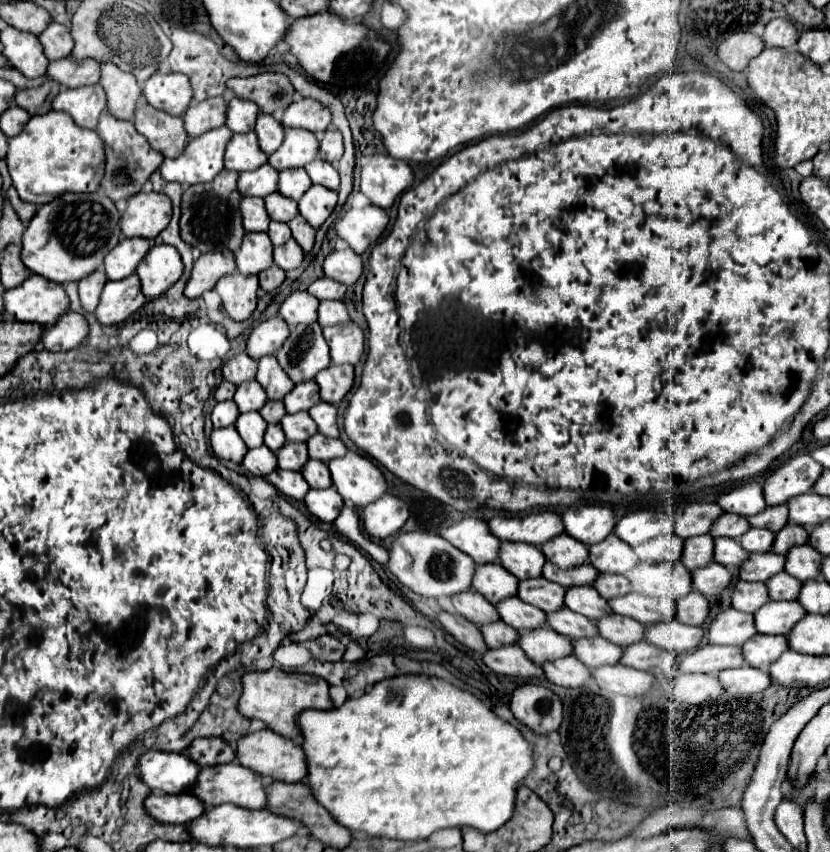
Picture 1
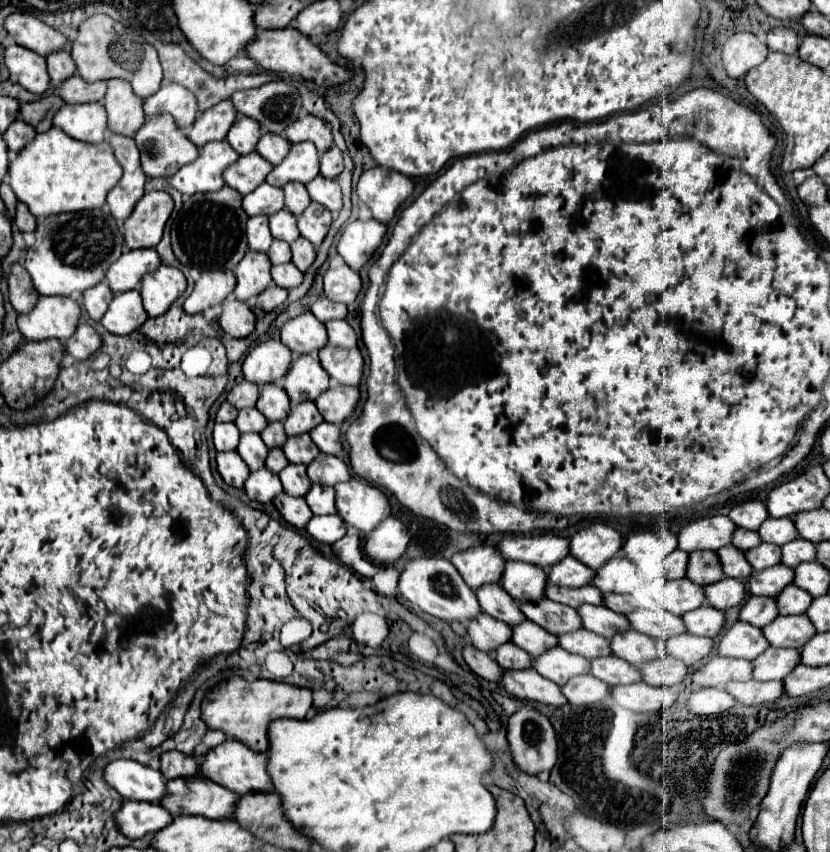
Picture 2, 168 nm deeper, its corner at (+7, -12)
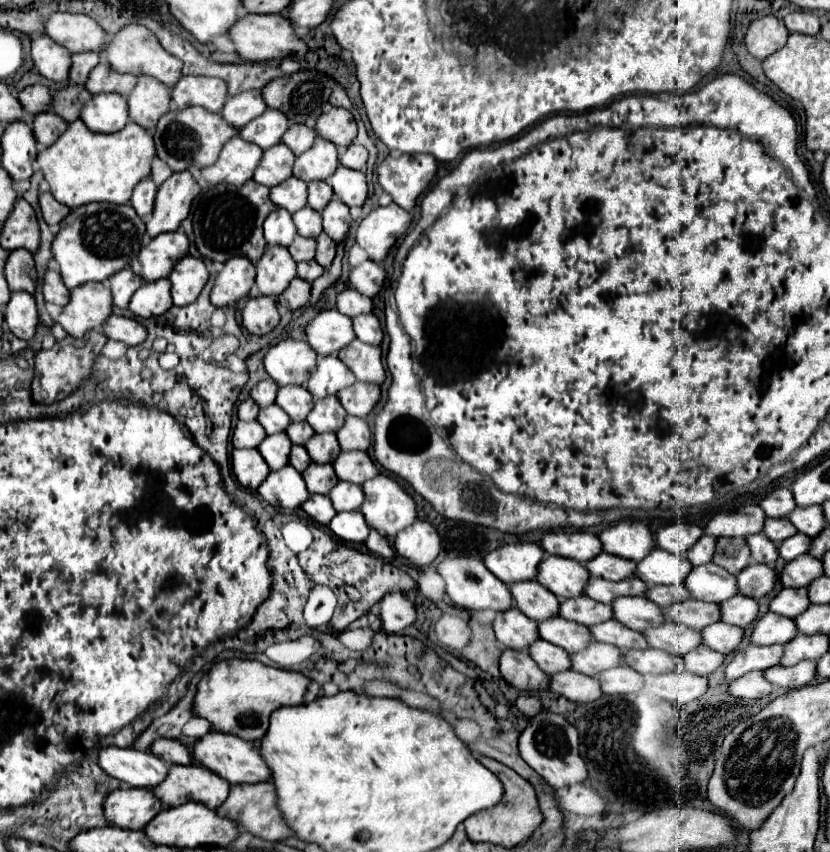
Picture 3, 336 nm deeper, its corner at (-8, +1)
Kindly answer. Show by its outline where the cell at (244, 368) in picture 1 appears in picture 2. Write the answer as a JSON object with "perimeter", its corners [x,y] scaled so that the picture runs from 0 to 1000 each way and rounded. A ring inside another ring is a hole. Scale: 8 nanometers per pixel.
{"perimeter":[[[290,447],[286,450],[276,461],[273,461],[273,471],[286,478],[286,480],[298,480],[298,478],[307,478],[310,473],[310,461],[312,461],[312,454],[305,452],[302,447]]]}

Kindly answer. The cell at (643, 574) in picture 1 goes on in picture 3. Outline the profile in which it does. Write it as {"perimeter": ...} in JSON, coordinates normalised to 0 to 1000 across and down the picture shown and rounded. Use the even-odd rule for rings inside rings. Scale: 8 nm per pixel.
{"perimeter":[[[858,660],[836,664],[827,678],[827,690],[836,704],[846,707],[870,707],[889,697],[887,676]]]}

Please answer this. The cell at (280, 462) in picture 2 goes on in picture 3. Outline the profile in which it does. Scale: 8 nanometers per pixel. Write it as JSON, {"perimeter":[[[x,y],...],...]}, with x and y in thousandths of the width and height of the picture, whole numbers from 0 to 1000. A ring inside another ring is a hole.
{"perimeter":[[[354,523],[354,526],[352,526],[352,531],[349,531],[349,545],[352,545],[359,554],[366,554],[366,549],[371,549],[373,542],[376,542],[376,540],[373,540],[373,535],[371,535],[371,531],[369,531],[366,523]]]}

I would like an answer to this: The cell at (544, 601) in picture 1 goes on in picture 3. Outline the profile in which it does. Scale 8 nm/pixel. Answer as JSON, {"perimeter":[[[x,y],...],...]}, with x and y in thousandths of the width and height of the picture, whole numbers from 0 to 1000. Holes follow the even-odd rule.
{"perimeter":[[[694,700],[694,702],[682,702],[675,707],[675,723],[704,735],[713,735],[725,728],[735,728],[737,711],[718,707],[708,700]]]}

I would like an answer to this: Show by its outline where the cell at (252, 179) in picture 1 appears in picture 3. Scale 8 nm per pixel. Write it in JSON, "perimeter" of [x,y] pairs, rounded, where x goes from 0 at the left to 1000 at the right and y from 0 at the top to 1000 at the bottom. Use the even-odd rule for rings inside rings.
{"perimeter":[[[349,207],[342,214],[337,214],[335,218],[325,221],[325,235],[337,242],[345,244],[347,249],[357,249],[361,244],[369,242],[369,214]]]}

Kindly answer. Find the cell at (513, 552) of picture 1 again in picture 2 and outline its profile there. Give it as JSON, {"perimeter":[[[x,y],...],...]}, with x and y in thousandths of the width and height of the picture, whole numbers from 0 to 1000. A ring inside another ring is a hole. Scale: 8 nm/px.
{"perimeter":[[[611,658],[604,687],[625,708],[649,705],[652,701],[657,701],[659,673],[647,663],[637,663],[630,658]]]}

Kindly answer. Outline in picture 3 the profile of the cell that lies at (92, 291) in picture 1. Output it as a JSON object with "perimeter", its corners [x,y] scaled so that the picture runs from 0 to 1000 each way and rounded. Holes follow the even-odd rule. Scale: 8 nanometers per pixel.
{"perimeter":[[[149,315],[149,317],[140,319],[137,324],[133,324],[130,333],[133,333],[135,350],[137,350],[137,359],[142,359],[142,362],[152,362],[159,345],[171,336],[169,326],[154,315]]]}

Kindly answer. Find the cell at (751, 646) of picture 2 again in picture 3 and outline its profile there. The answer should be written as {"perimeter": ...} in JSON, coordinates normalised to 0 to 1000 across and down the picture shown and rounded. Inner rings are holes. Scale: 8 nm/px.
{"perimeter":[[[923,718],[918,725],[908,730],[904,754],[911,758],[930,758],[930,756],[947,756],[959,746],[959,735],[952,725],[937,723],[933,718]]]}

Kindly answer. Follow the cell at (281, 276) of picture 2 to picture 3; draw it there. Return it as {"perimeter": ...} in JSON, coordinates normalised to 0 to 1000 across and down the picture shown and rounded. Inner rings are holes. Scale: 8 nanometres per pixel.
{"perimeter":[[[371,305],[371,308],[359,308],[359,326],[366,326],[369,331],[381,329],[383,324],[388,324],[390,315],[381,308],[381,305]]]}

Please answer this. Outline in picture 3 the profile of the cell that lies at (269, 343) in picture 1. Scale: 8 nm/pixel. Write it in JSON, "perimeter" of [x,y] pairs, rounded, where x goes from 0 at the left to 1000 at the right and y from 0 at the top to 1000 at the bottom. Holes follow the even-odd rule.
{"perimeter":[[[345,397],[323,408],[318,432],[335,453],[366,451],[381,432],[381,413],[366,399]]]}

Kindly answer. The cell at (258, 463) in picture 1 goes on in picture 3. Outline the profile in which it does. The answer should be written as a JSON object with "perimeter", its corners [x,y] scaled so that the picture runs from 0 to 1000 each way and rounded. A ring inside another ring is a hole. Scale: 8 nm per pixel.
{"perimeter":[[[345,545],[337,552],[328,552],[323,556],[323,561],[313,568],[311,577],[323,592],[337,594],[345,599],[359,596],[364,592],[364,587],[369,587],[373,582],[364,556],[357,549],[352,549],[349,545]]]}

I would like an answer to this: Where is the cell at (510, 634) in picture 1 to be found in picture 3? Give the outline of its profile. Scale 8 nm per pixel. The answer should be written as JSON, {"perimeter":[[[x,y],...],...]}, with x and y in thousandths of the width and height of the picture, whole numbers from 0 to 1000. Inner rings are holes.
{"perimeter":[[[648,749],[646,754],[641,754],[636,758],[636,768],[658,791],[672,789],[672,786],[684,786],[684,765],[653,749]]]}

